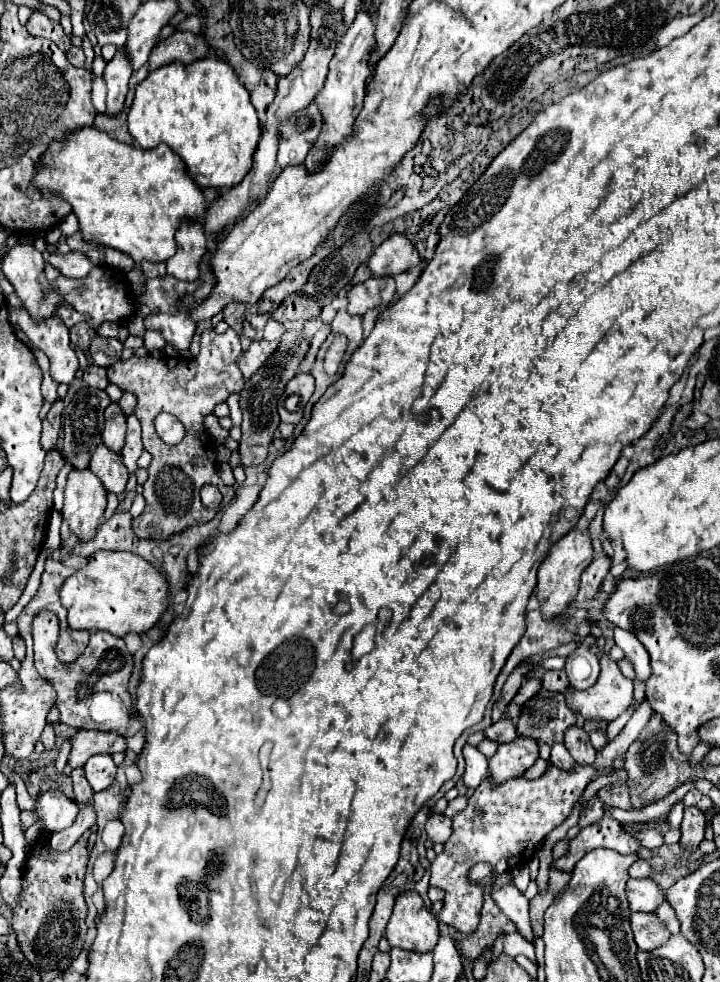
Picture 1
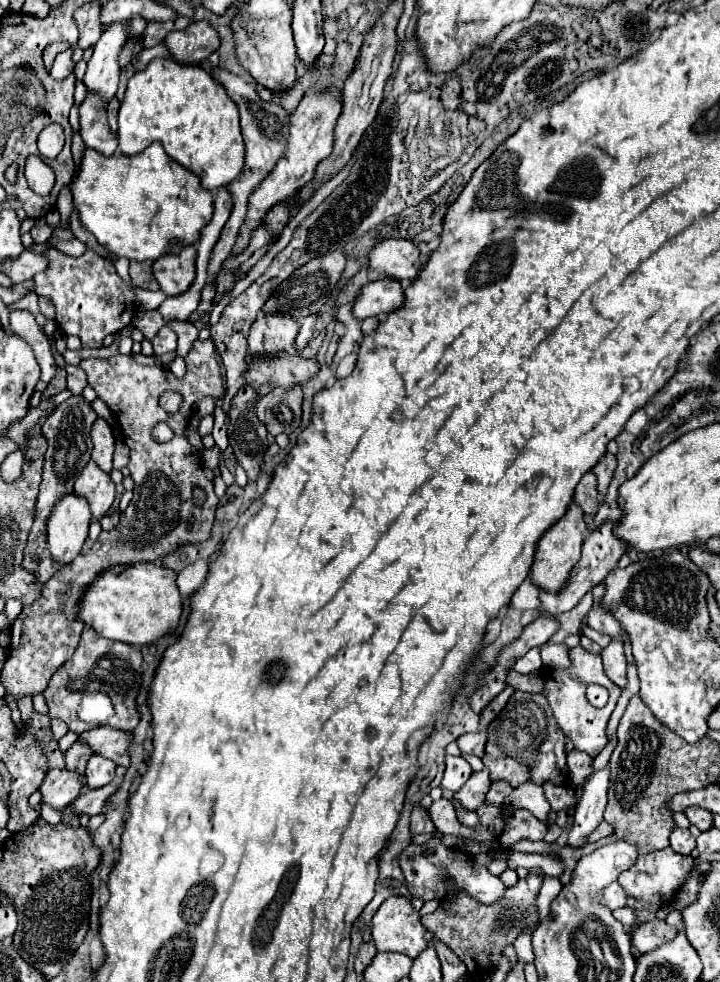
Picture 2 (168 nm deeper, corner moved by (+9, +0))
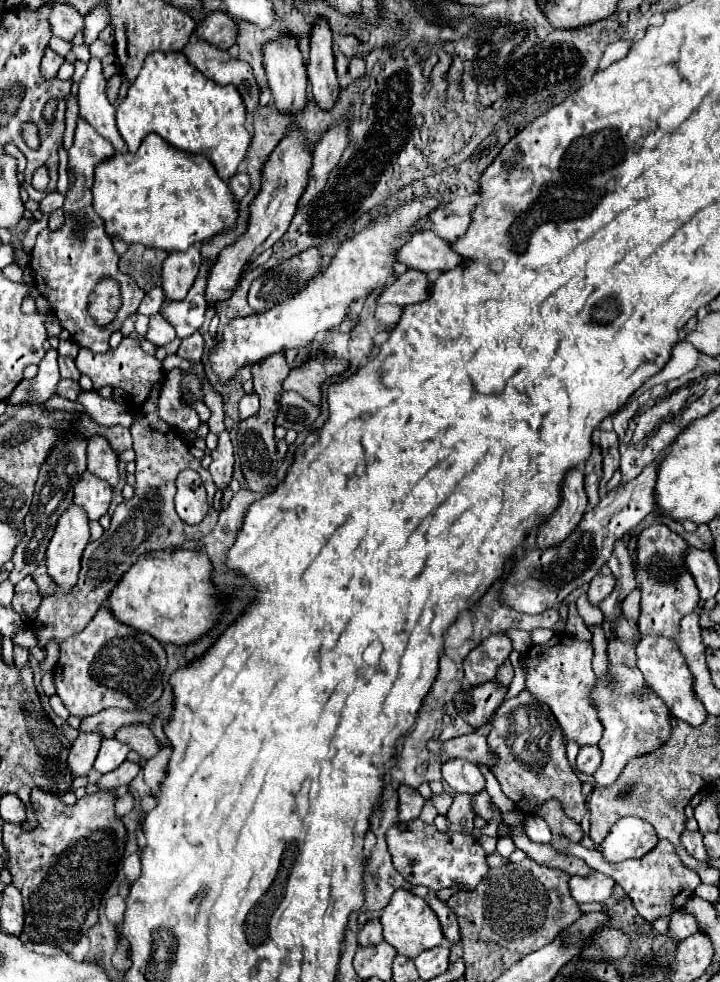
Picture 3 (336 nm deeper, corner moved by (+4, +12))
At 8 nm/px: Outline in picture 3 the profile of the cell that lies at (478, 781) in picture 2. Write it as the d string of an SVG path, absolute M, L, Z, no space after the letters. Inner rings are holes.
M456 794L448 814L448 830L450 832L462 832L462 834L470 834L472 832L472 822L474 822L474 812L472 812L472 796L460 796Z

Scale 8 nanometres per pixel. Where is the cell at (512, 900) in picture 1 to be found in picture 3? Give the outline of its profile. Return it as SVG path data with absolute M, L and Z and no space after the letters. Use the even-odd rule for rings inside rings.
M420 818L412 822L398 822L386 832L388 852L394 868L410 882L426 886L430 892L450 888L454 884L466 884L476 888L488 872L486 852L474 836L440 832L434 824L424 824Z

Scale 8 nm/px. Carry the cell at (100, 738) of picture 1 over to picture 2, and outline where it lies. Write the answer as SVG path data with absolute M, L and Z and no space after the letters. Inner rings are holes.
M95 728L89 732L83 732L79 740L93 750L93 754L107 756L115 764L129 766L129 754L127 754L127 740L129 734L119 732L115 728Z

